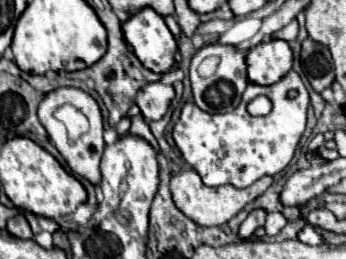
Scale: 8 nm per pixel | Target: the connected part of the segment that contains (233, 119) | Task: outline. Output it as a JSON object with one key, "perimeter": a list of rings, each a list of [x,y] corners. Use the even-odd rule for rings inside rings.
{"perimeter":[[[296,71],[286,73],[280,83],[270,87],[260,87],[256,83],[248,83],[246,93],[242,97],[242,105],[230,113],[206,113],[196,107],[196,103],[186,101],[172,129],[172,139],[182,155],[182,159],[202,177],[204,185],[234,185],[234,187],[250,187],[256,179],[264,175],[276,175],[288,167],[294,157],[296,145],[306,129],[306,109],[310,105],[308,91]],[[296,89],[298,95],[294,99],[288,97],[288,91]],[[256,95],[266,95],[272,101],[272,113],[266,117],[252,117],[246,111],[246,103]]]}

